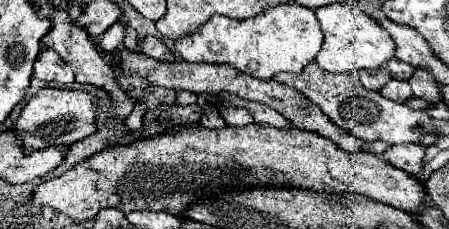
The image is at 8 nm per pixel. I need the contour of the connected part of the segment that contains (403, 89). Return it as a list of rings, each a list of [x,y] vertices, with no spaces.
[[[389,80],[381,90],[379,90],[385,98],[393,100],[393,102],[407,102],[413,96],[413,90],[409,86],[409,82],[401,82],[401,80]]]

